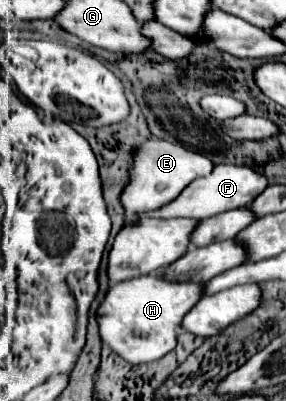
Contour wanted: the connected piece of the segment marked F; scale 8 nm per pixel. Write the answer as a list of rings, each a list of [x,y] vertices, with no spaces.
[[[220,163],[214,167],[214,171],[208,177],[200,177],[196,181],[192,181],[192,185],[188,185],[178,199],[174,199],[172,203],[168,203],[164,209],[158,209],[154,213],[144,213],[150,217],[194,217],[194,219],[208,219],[214,217],[218,213],[230,211],[230,209],[240,209],[240,207],[248,207],[266,187],[268,187],[268,179],[266,175],[262,175],[260,171],[248,167],[248,165],[226,165]]]

